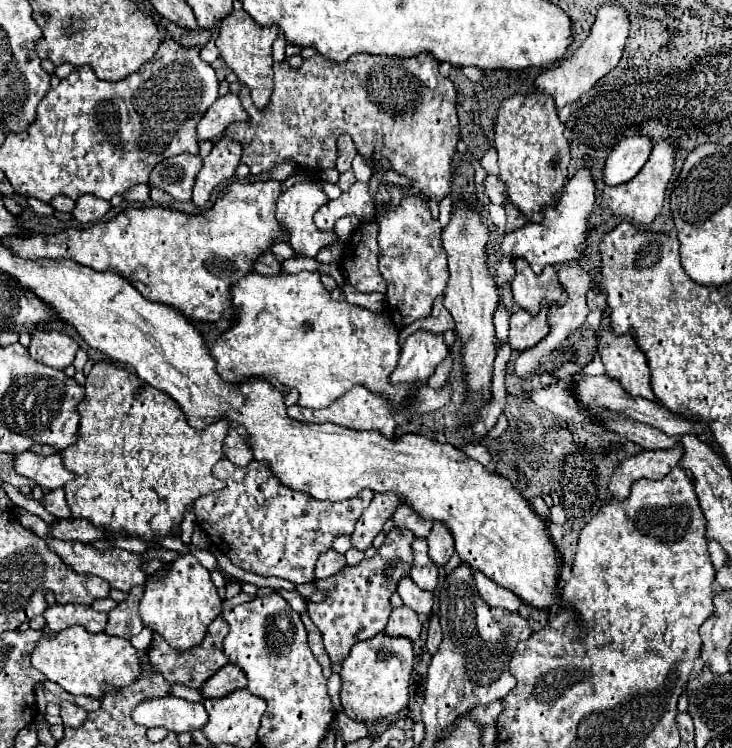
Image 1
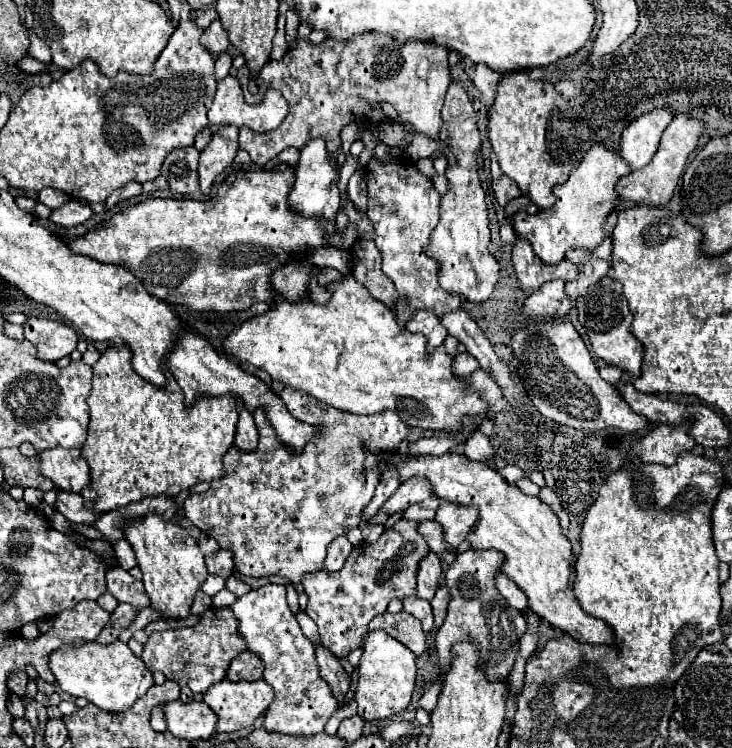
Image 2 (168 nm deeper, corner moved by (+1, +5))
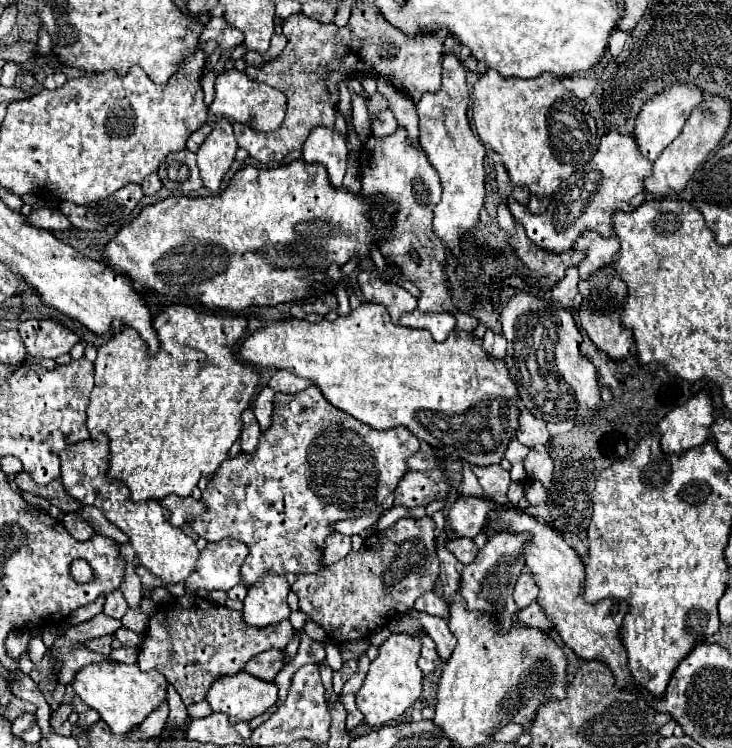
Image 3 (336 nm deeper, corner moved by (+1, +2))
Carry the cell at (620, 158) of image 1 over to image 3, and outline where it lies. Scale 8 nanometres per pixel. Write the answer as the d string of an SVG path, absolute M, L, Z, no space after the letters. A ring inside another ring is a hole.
M671 85L667 91L659 93L659 97L651 97L651 101L647 101L647 105L643 105L641 113L637 115L635 131L633 131L633 137L637 141L641 155L649 161L655 161L661 155L661 151L677 137L677 133L685 125L689 113L701 101L703 101L703 91L689 87L689 85Z

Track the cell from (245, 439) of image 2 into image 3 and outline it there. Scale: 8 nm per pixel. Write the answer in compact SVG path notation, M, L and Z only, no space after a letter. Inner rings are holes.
M247 409L243 411L243 431L241 431L241 451L243 453L255 453L255 447L259 445L259 435L261 435L261 429L259 429L259 423L253 415L253 409Z

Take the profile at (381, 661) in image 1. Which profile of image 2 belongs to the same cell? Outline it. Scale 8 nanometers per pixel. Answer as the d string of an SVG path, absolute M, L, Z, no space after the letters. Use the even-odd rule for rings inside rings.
M383 630L369 632L359 662L359 682L355 692L355 700L359 704L359 716L363 720L383 720L393 718L401 710L405 710L413 696L415 674L417 674L415 654L407 646L403 646L399 640L391 638Z

